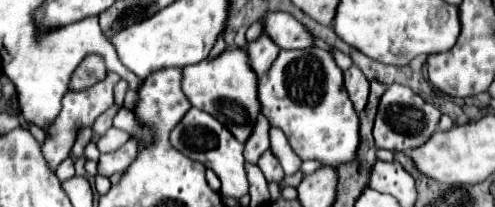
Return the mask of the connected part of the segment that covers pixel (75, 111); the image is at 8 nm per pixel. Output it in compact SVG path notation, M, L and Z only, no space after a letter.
M108 72L108 76L102 82L96 82L94 86L84 88L84 90L72 90L72 92L68 92L62 98L62 110L60 110L60 114L56 116L56 120L52 120L50 126L44 128L46 140L42 144L42 152L44 152L46 162L52 166L52 170L56 170L56 166L64 158L70 156L70 150L72 150L72 146L76 142L76 136L78 136L78 130L82 126L92 126L96 122L96 118L114 104L114 86L116 86L118 80L120 80L118 74Z

